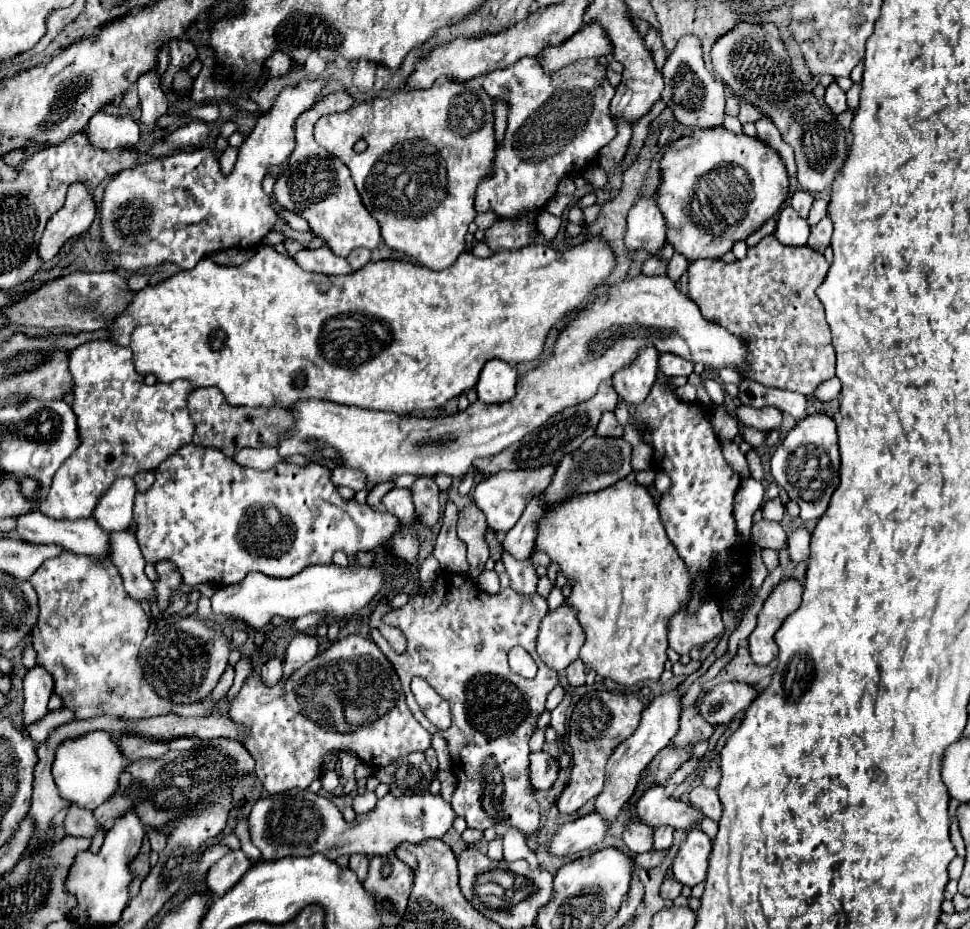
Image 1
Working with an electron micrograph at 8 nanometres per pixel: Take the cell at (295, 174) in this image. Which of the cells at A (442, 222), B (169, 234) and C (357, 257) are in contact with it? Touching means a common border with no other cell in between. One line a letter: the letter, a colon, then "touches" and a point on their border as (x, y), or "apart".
A: touches (346, 167)
B: touches (294, 126)
C: touches (359, 247)

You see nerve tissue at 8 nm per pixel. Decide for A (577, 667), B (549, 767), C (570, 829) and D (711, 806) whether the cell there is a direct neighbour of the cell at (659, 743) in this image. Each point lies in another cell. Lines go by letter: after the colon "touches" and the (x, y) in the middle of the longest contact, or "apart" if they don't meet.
A: apart
B: apart
C: touches (602, 816)
D: apart

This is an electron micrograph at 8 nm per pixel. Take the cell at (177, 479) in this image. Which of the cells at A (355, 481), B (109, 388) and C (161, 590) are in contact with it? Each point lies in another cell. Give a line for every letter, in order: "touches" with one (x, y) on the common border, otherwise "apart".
A: touches (332, 480)
B: touches (172, 453)
C: touches (175, 566)

